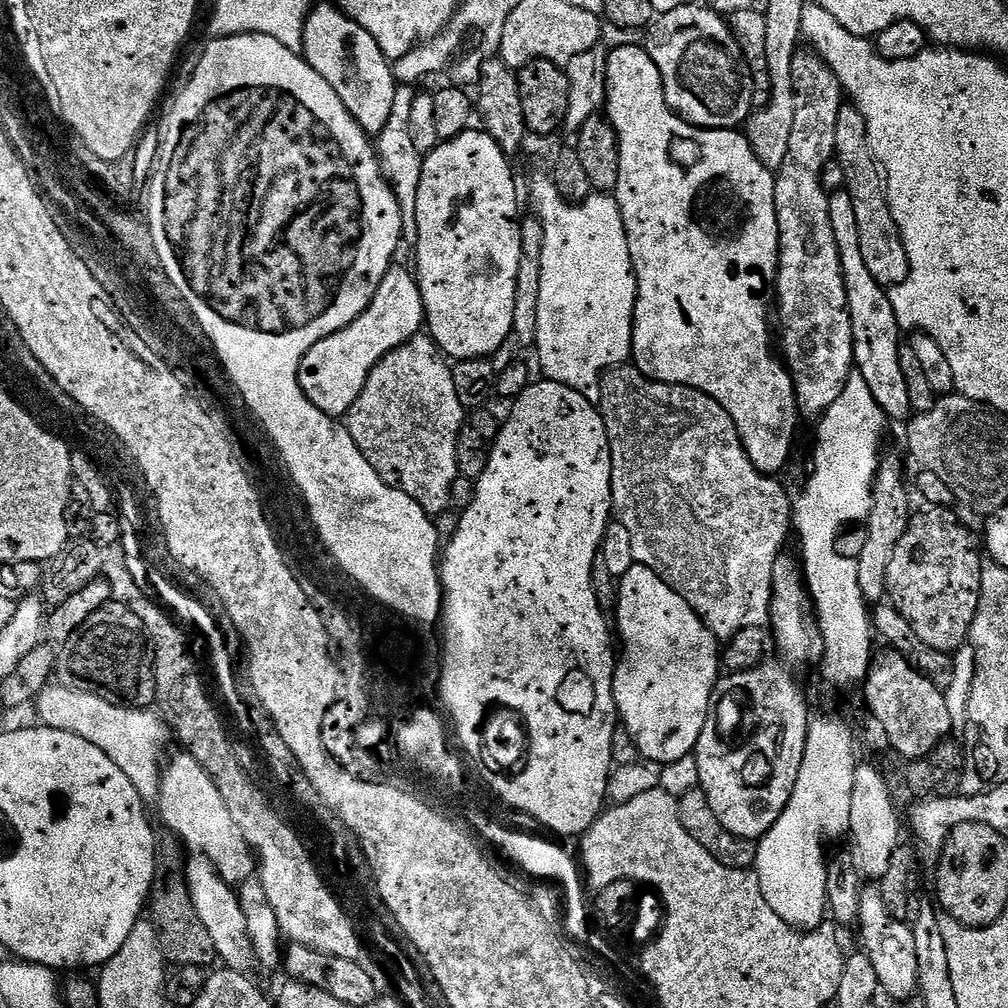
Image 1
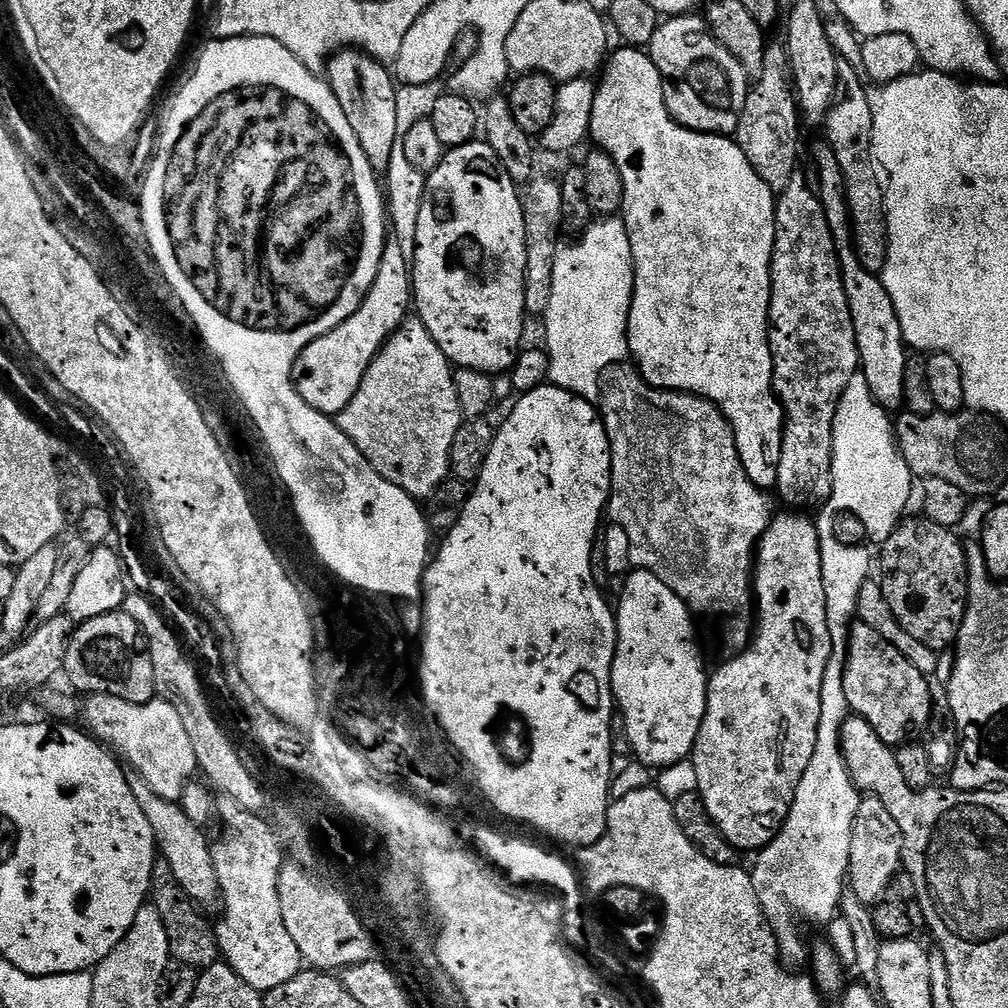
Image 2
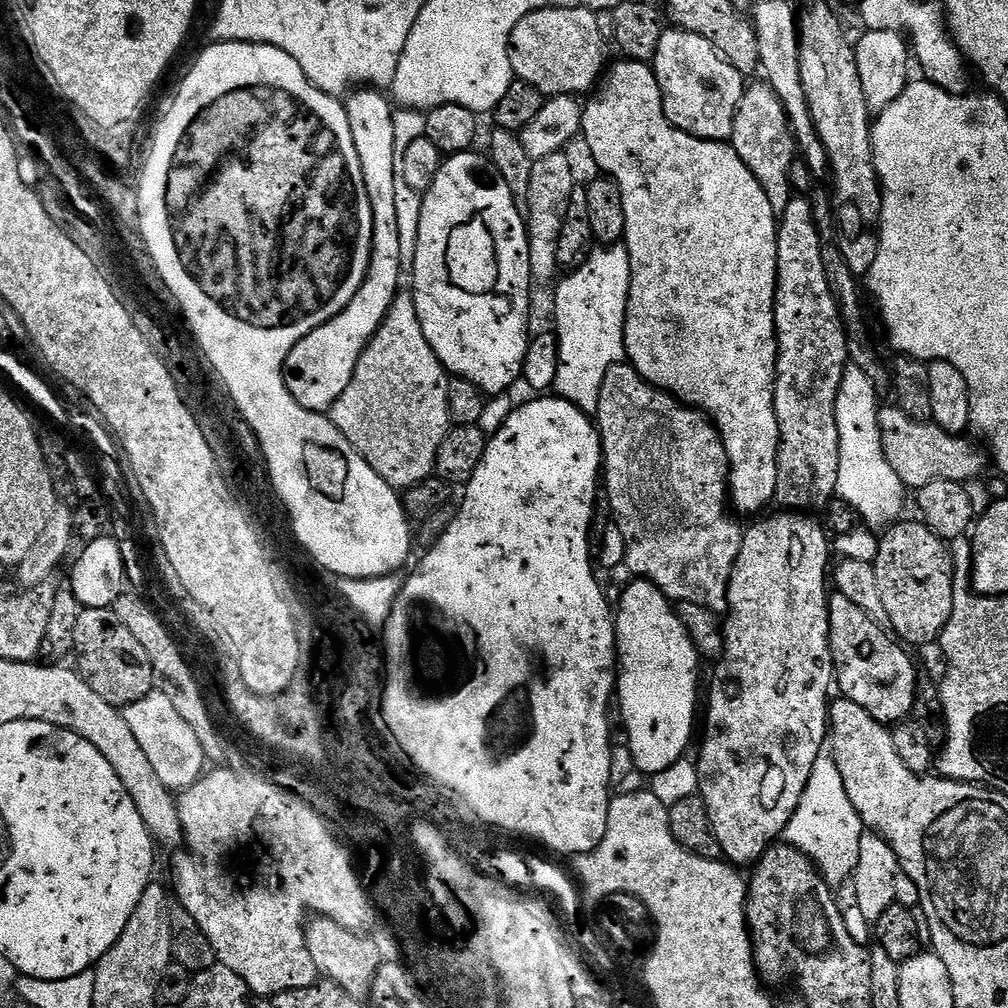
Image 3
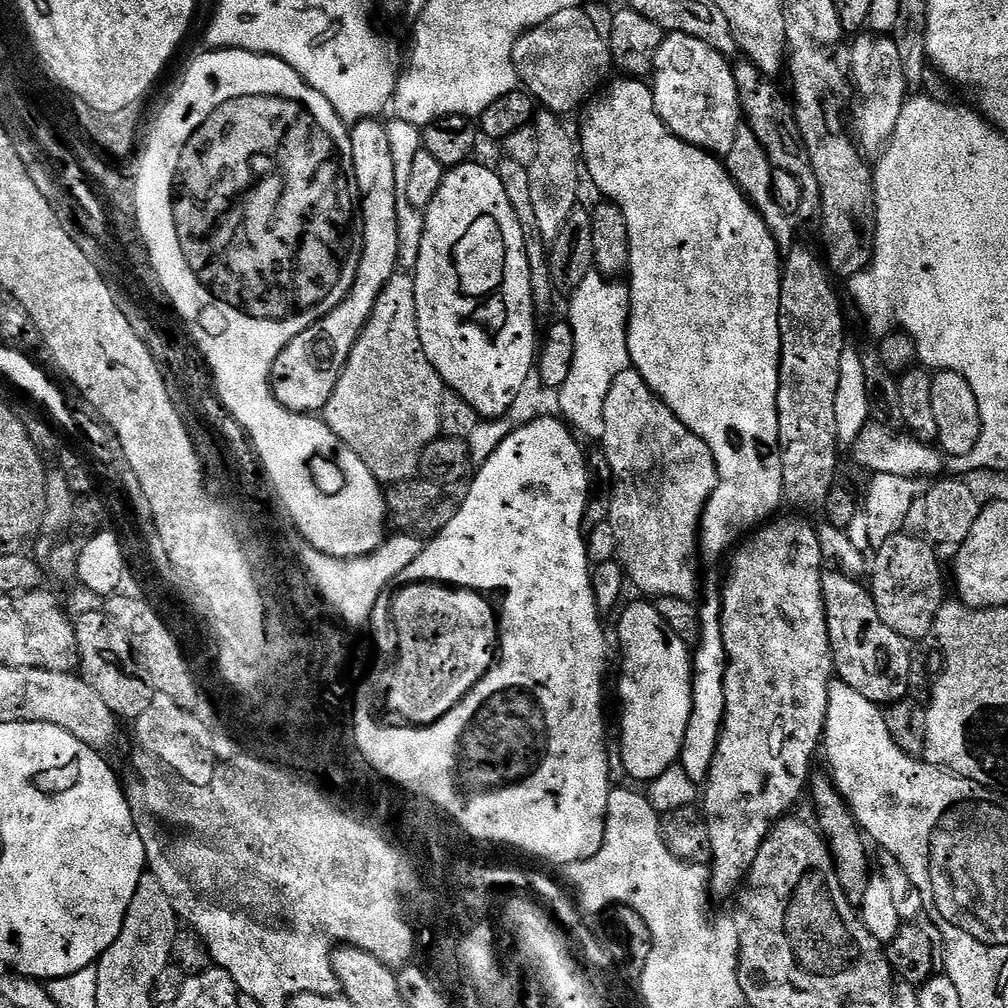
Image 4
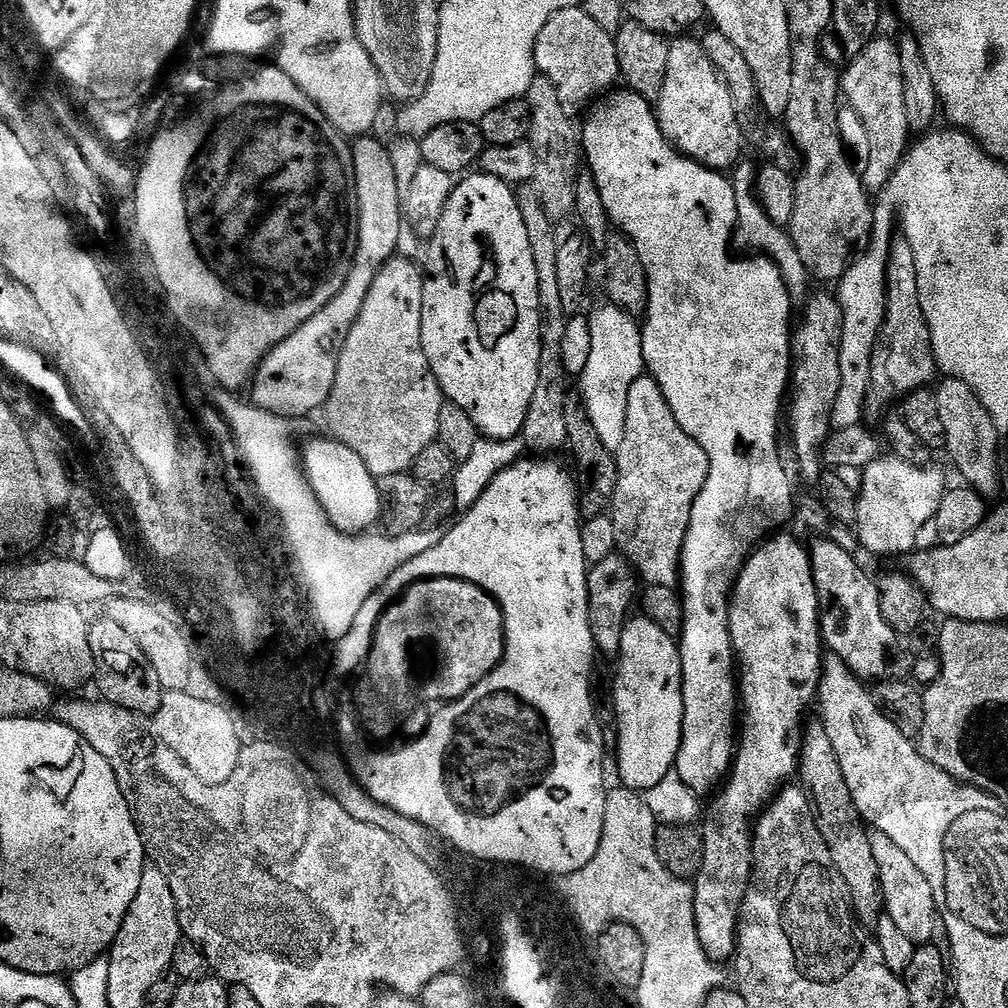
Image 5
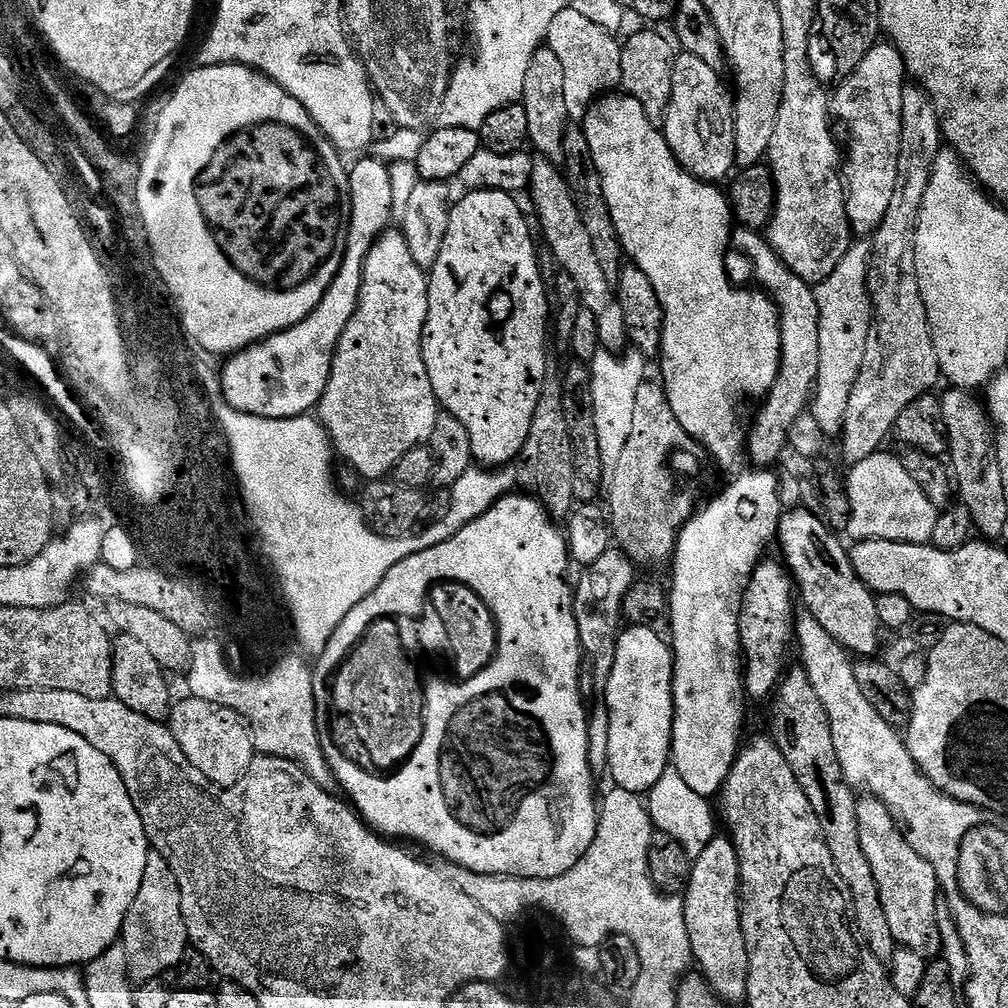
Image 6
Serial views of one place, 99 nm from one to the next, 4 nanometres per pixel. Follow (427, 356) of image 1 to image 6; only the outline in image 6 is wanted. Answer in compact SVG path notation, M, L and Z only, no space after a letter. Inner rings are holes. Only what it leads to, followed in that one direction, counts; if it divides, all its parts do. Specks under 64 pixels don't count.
M396 226L389 227L387 232L383 232L376 239L372 249L368 251L368 257L364 263L364 277L362 278L362 290L358 298L358 306L354 310L354 318L350 318L346 330L342 330L342 338L336 347L334 362L330 370L330 382L326 386L318 405L318 419L328 432L328 438L332 442L335 455L339 459L341 456L350 467L357 468L365 476L365 481L385 479L395 469L397 462L402 458L402 454L427 445L430 434L434 434L434 418L438 418L438 414L442 409L436 402L434 386L430 386L430 374L426 374L426 362L422 358L422 338L424 337L427 317L428 276L425 269L420 268L418 262L414 262L414 258L410 255L410 246L406 246L403 231Z

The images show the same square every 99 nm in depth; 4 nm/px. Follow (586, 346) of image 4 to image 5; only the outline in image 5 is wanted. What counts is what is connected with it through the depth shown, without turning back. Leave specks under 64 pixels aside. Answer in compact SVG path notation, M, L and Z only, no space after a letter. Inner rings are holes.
M605 303L605 308L600 308L596 313L588 316L588 325L590 326L590 362L586 362L586 370L578 377L578 388L582 393L584 408L588 411L590 422L594 424L594 430L598 432L598 437L602 440L604 447L615 450L622 446L622 438L626 438L626 394L630 394L630 386L634 386L634 382L639 376L645 375L644 355L642 354L642 331L641 325L633 318L629 312L623 312L621 308L617 308L615 304Z

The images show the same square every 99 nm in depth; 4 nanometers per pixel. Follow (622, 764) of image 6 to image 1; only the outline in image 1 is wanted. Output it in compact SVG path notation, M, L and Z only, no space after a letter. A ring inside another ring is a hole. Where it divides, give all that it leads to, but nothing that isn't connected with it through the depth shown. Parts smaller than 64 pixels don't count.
M635 563L630 570L626 570L624 576L619 577L619 600L614 609L614 624L620 627L620 636L618 632L618 640L624 645L619 645L618 659L616 662L616 673L612 679L612 689L614 690L614 702L616 703L616 711L618 720L622 727L630 734L630 738L634 738L634 742L638 746L641 757L645 761L651 762L656 766L663 766L670 762L678 762L678 758L686 758L693 755L696 750L696 743L702 734L702 726L708 717L708 707L712 704L712 692L716 689L716 681L722 672L722 648L716 639L716 635L700 620L700 615L690 607L685 600L673 590L670 585L658 574L654 574L654 570L650 570L646 566Z

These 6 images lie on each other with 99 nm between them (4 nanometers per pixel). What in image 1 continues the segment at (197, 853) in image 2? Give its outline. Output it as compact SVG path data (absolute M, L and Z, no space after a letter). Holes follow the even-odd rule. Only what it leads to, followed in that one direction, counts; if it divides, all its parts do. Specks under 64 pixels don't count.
M199 854L187 857L184 873L186 882L190 886L190 898L194 898L194 910L198 910L198 918L202 918L202 926L206 926L206 931L214 941L214 950L219 963L223 967L233 968L236 972L251 973L252 964L254 968L257 963L256 951L253 950L250 942L246 914L240 905L237 889L221 878L210 858Z

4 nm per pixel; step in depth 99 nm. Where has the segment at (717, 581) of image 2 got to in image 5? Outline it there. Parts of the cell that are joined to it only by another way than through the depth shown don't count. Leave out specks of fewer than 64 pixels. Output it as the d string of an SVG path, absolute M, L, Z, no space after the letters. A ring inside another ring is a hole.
M639 376L630 386L630 394L626 394L626 438L614 453L618 484L610 515L619 555L635 568L645 585L676 588L682 580L690 514L702 486L706 486L710 458L678 426L678 418L674 418L653 376Z

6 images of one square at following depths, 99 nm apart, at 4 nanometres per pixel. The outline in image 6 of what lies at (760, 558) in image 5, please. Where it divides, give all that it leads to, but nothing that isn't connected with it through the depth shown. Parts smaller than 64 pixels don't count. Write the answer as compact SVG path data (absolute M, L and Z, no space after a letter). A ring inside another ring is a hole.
M762 562L754 570L740 611L744 690L751 699L753 696L765 701L775 693L786 675L788 647L791 649L794 644L794 625L798 615L797 609L792 609L794 581L787 567L780 562L768 563ZM717 834L710 846L706 846L706 850L702 850L702 854L693 859L692 873L682 899L695 967L703 973L716 995L729 1005L739 1000L741 1003L748 994L748 951L740 921L740 889L740 859L736 848L727 835Z

